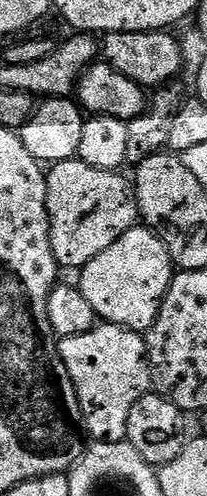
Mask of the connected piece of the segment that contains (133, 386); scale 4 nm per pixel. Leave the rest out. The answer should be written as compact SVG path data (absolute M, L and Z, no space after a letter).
M98 324L91 332L60 339L57 350L79 396L84 433L93 442L126 441L131 408L151 390L144 337L138 331L122 326Z

